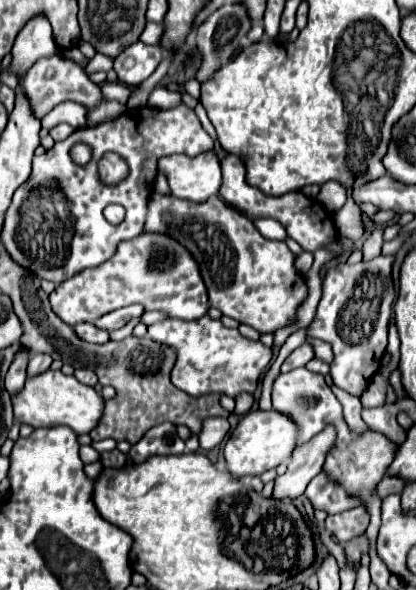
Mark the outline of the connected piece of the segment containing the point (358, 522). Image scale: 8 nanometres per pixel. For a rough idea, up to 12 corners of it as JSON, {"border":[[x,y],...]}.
{"border":[[364,506],[330,514],[326,528],[348,542],[364,534],[370,514]]}

